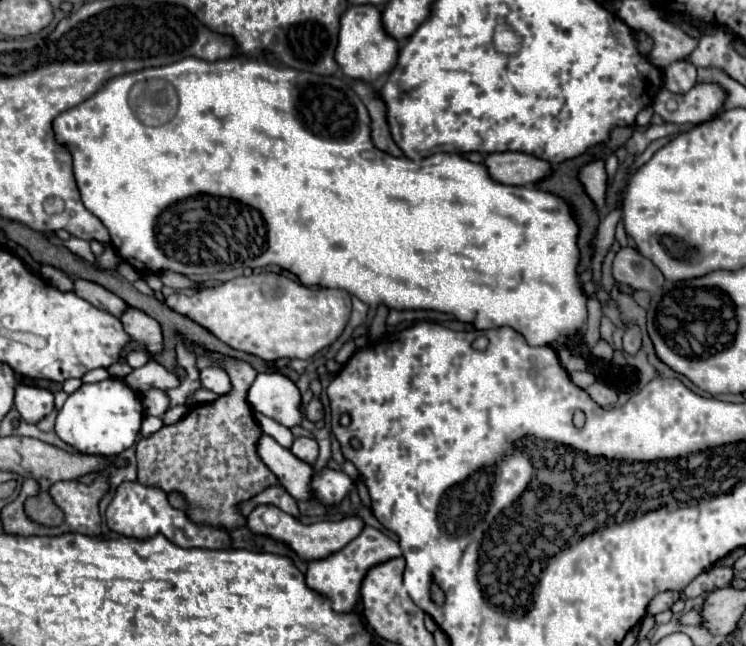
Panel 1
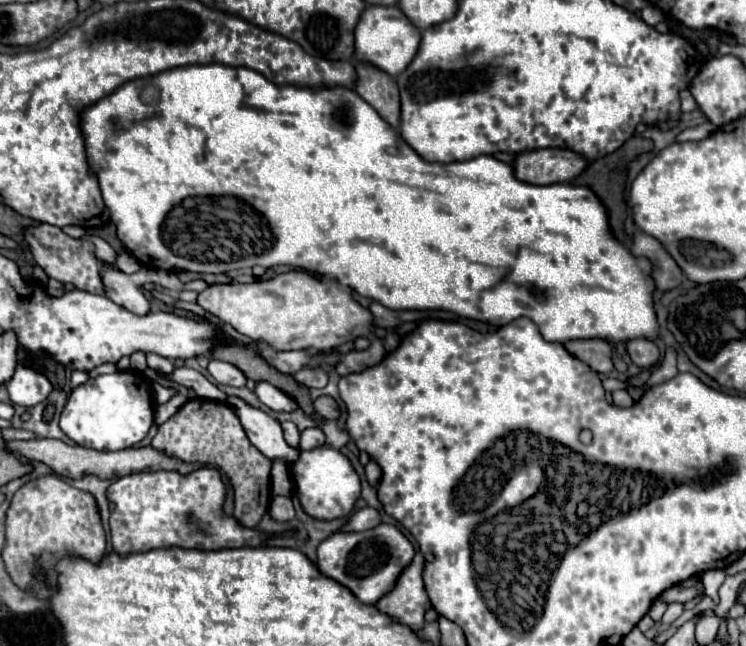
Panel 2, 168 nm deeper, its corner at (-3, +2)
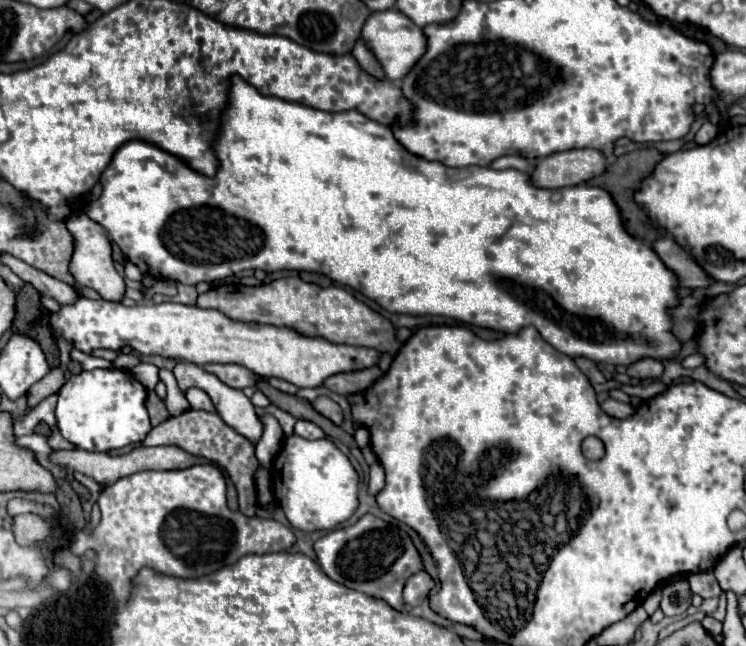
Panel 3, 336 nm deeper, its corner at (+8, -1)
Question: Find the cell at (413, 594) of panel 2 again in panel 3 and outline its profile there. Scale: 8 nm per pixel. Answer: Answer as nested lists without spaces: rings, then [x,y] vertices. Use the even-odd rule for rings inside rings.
[[[418,572],[418,574],[414,574],[408,582],[406,582],[406,586],[404,586],[404,600],[408,602],[408,604],[422,604],[422,600],[428,596],[428,592],[434,588],[434,580],[432,580],[432,576],[428,574],[428,572]]]

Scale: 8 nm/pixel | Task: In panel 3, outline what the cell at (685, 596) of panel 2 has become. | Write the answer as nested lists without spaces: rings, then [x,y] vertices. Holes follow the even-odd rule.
[[[712,570],[690,574],[688,580],[690,580],[690,586],[692,586],[692,592],[700,594],[702,598],[718,598],[722,594],[722,588],[720,588]]]

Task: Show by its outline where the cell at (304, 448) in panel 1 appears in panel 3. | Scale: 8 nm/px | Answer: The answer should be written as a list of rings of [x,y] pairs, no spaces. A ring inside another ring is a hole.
[[[298,420],[296,426],[294,426],[294,432],[302,438],[308,438],[308,440],[316,440],[316,438],[324,438],[326,434],[314,424],[314,422],[308,422],[308,420]]]

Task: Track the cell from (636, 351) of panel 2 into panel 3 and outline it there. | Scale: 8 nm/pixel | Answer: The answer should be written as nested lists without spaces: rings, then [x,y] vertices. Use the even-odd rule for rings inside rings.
[[[644,358],[632,366],[628,366],[628,376],[638,378],[638,380],[646,380],[646,378],[660,378],[664,372],[664,366],[652,358]]]

